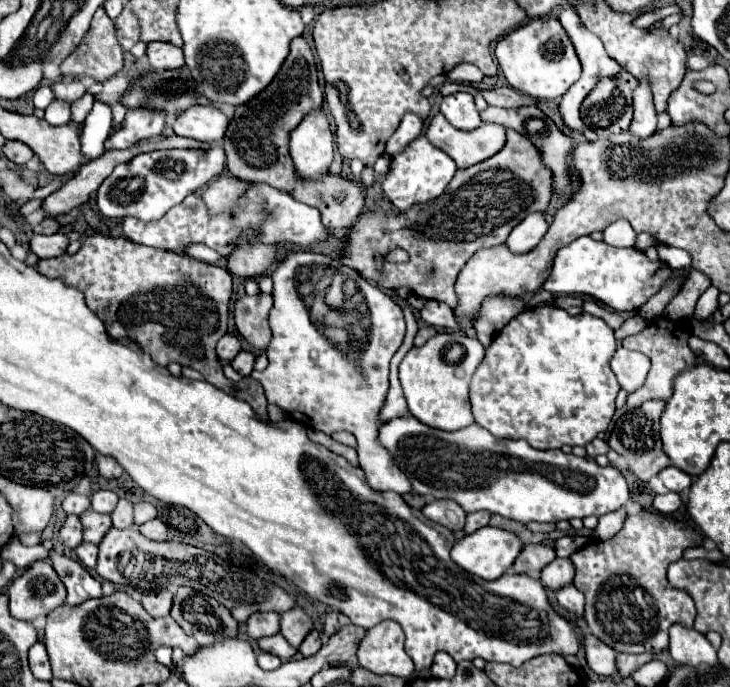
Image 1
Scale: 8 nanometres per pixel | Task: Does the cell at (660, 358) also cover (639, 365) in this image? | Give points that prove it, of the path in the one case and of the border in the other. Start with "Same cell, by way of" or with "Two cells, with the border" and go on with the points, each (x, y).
Two cells, with the border (622, 344), (626, 349), (644, 354), (650, 360), (650, 370), (645, 383), (634, 392), (629, 393)

